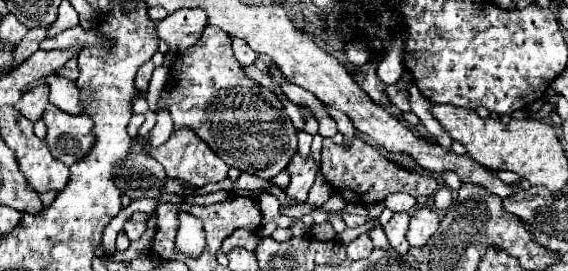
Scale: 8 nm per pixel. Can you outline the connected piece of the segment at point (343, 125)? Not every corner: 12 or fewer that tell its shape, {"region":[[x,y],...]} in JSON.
{"region":[[327,105],[339,131],[347,141],[355,135],[351,119],[345,113]]}

